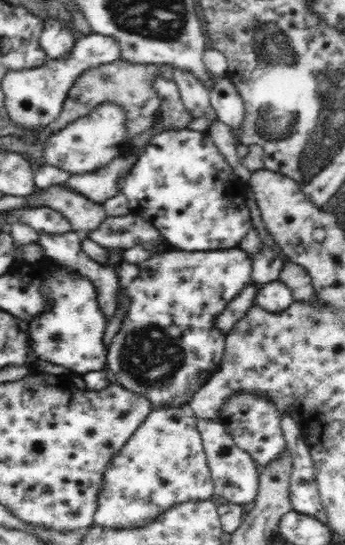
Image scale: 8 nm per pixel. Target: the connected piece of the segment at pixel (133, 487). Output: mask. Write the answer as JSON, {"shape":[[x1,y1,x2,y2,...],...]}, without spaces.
{"shape":[[184,407,154,408,113,457,112,464,104,475,97,501,98,509,93,515,94,523,104,528,142,528,174,505,211,499,215,495,215,489,207,465,202,438,197,430,197,418]]}

